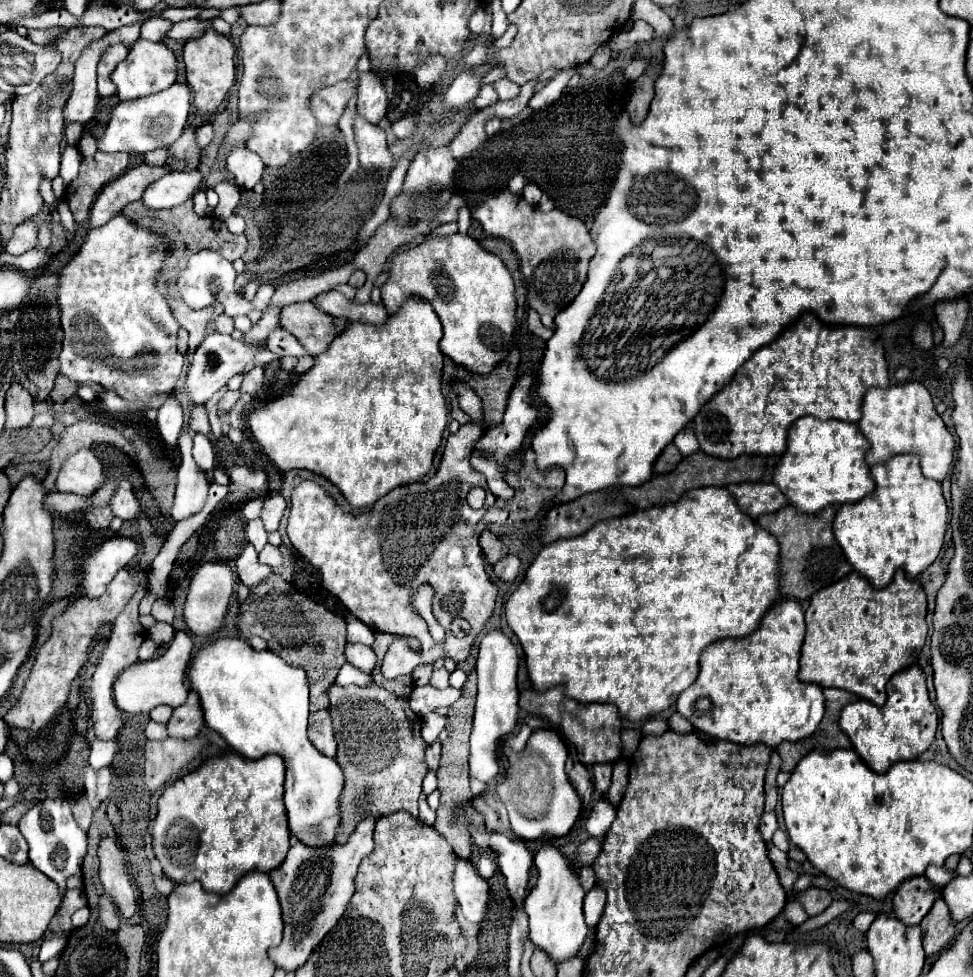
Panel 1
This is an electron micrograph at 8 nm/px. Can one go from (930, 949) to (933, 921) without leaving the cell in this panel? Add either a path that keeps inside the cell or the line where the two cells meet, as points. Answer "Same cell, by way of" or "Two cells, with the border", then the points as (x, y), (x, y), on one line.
Same cell, by way of (935, 936)

